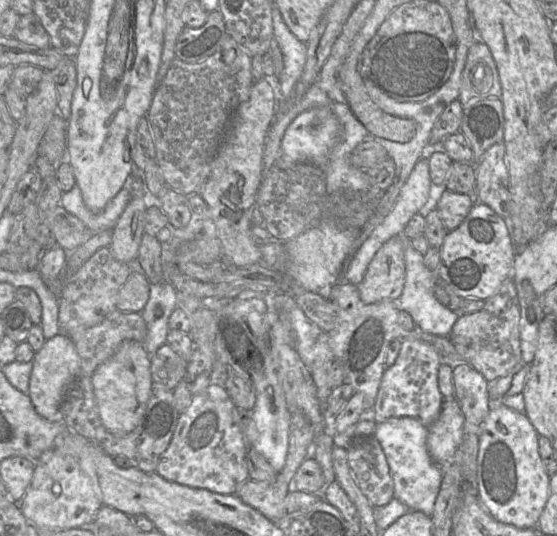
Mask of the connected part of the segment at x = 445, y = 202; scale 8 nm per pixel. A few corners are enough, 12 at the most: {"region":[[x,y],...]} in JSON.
{"region":[[445,190],[436,207],[450,232],[469,214],[473,197]]}

